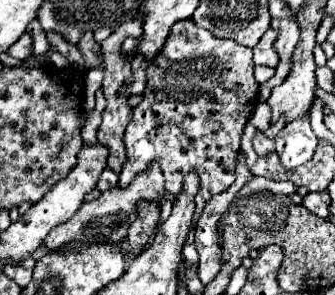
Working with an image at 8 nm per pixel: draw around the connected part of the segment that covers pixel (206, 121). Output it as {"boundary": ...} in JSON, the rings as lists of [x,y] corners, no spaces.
{"boundary":[[[182,20],[174,24],[170,38],[166,40],[166,46],[150,62],[146,70],[148,82],[144,90],[144,100],[134,108],[132,122],[128,124],[126,136],[124,136],[128,158],[126,158],[126,164],[122,166],[118,186],[128,186],[132,178],[142,172],[142,168],[150,166],[154,160],[160,160],[164,178],[166,178],[166,190],[176,196],[182,190],[182,178],[190,172],[190,168],[196,168],[200,178],[200,192],[196,196],[196,214],[194,214],[194,222],[196,222],[198,216],[202,214],[204,204],[214,194],[224,192],[234,182],[240,138],[256,106],[258,82],[254,80],[252,70],[254,70],[254,62],[252,62],[250,48],[240,46],[234,40],[216,38],[212,32],[198,28],[192,20]]]}

